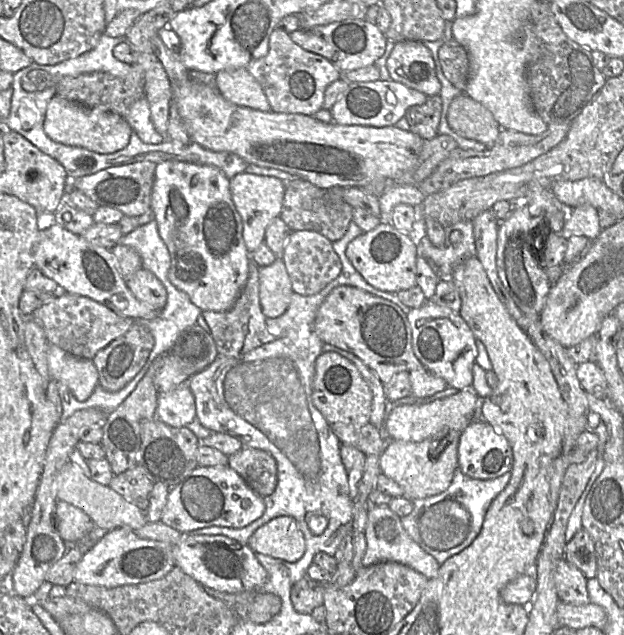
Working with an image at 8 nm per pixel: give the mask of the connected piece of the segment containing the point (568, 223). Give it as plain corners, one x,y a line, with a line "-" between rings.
589,204
568,210
562,234
566,236
582,235
593,241
601,232
599,213

